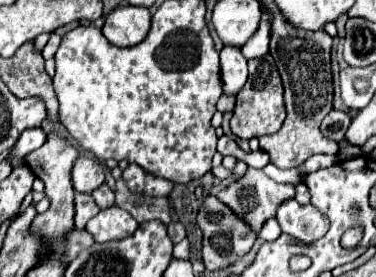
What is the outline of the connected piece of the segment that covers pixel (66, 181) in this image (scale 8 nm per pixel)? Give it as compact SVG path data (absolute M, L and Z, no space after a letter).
M47 135L47 141L43 143L43 147L39 147L35 153L29 153L25 157L27 167L35 173L35 177L39 177L45 183L45 195L51 199L51 207L43 213L37 215L33 225L31 225L31 233L43 237L43 241L47 245L51 245L55 251L63 249L63 241L65 241L65 233L69 233L73 229L73 183L71 183L71 169L75 159L79 157L79 151L61 135Z

